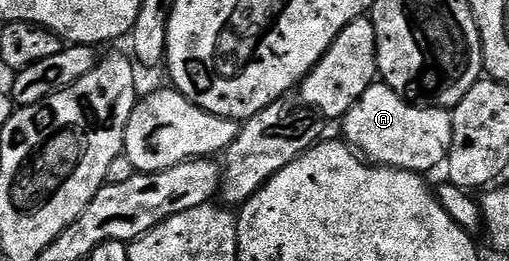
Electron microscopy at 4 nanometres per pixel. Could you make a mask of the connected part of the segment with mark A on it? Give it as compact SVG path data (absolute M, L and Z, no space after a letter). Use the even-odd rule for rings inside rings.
M376 81L358 98L354 107L341 120L340 126L346 136L345 142L361 153L371 164L383 167L398 167L401 171L417 171L427 173L433 167L447 162L452 145L452 115L449 110L441 107L415 105L402 96L397 95L392 88L381 81Z

